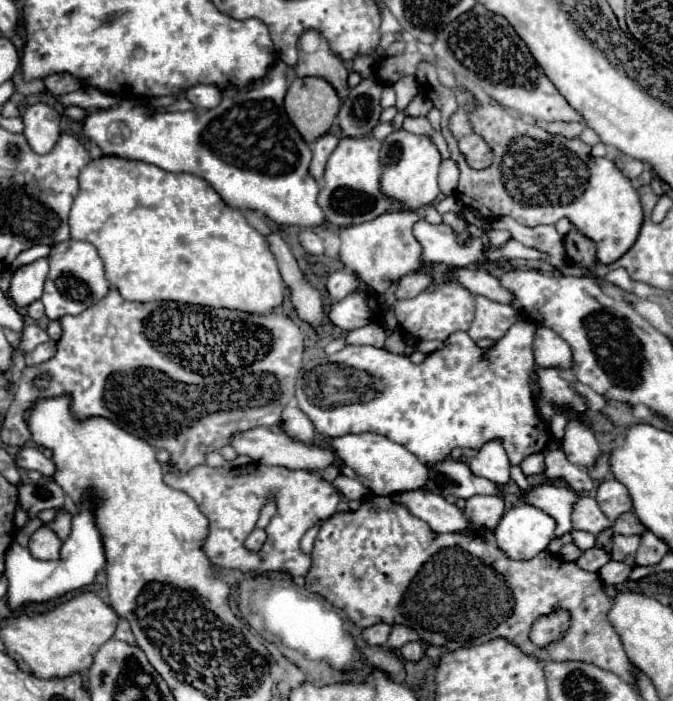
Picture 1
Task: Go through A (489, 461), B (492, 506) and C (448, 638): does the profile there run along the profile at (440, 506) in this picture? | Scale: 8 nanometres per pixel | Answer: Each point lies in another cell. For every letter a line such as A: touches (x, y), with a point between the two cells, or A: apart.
A: apart
B: touches (468, 522)
C: touches (426, 521)

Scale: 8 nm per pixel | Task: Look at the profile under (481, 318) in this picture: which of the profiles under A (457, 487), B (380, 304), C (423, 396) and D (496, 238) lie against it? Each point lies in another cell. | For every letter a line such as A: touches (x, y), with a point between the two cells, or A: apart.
A: apart
B: touches (473, 312)
C: touches (507, 331)
D: apart

